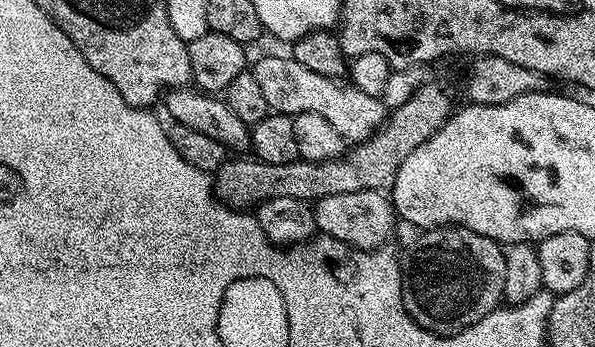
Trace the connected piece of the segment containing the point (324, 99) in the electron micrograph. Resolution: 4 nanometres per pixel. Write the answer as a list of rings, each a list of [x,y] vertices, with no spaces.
[[[289,55],[263,57],[253,65],[253,72],[261,86],[261,92],[265,94],[265,103],[270,112],[321,115],[321,119],[325,119],[325,123],[329,123],[329,127],[333,127],[333,131],[337,131],[337,135],[347,143],[368,141],[389,116],[389,110],[384,107],[380,98],[365,95],[365,91],[346,80],[308,71]]]

